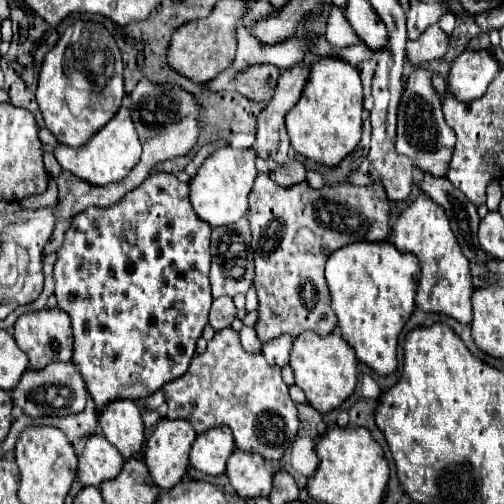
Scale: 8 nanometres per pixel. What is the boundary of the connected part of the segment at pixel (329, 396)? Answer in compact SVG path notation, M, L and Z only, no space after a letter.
M314 331L298 335L290 353L290 367L294 371L294 381L304 391L308 403L322 413L336 409L354 393L356 355L354 349L340 335L330 333L326 337L320 337Z

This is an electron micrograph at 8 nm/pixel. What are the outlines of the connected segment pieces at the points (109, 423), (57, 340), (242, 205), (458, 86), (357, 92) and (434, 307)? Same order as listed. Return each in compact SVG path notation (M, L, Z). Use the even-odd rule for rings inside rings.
M116 399L98 413L102 435L124 455L132 457L142 449L144 425L138 407L130 399Z
M42 309L20 315L14 325L14 339L28 355L30 369L44 369L48 363L68 363L72 359L72 325L62 309Z
M232 147L216 149L198 169L198 173L190 179L190 201L194 211L202 221L210 227L230 225L246 215L248 211L248 193L252 191L256 179L256 153L252 149L234 151Z
M464 51L448 73L450 91L458 101L474 101L486 93L498 71L502 71L502 63L490 51Z
M320 57L310 65L310 79L298 103L286 113L286 131L298 155L320 165L338 165L360 141L362 81L358 69L338 57Z
M420 195L398 215L392 229L392 243L400 251L410 251L420 259L422 273L416 289L416 307L430 313L450 315L460 323L470 323L470 295L474 291L470 267L458 247L458 239L446 219L446 211L442 211L442 207L438 207L428 195Z

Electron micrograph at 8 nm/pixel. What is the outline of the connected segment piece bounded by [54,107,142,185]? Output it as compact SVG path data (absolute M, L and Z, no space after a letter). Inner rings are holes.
M120 107L116 111L116 115L100 129L96 131L90 141L78 149L74 147L66 147L66 145L58 145L54 149L54 157L58 159L58 163L62 165L64 171L70 171L76 177L82 177L84 181L92 183L92 185L108 185L114 181L124 179L124 175L128 175L128 171L138 163L142 153L134 123L130 119L130 111L126 107Z

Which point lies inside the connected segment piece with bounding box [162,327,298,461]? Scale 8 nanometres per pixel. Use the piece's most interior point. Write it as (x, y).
(225, 385)

